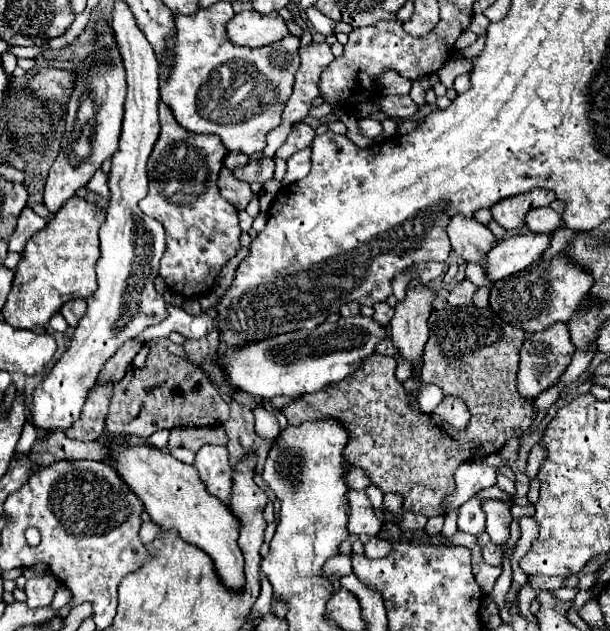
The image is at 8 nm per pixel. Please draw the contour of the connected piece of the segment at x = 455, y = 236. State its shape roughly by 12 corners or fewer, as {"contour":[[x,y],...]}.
{"contour":[[452,217],[448,235],[456,255],[486,267],[498,241],[476,219]]}

